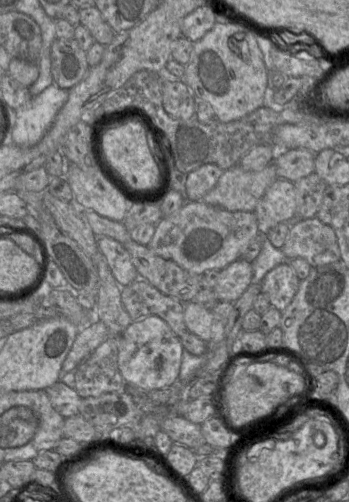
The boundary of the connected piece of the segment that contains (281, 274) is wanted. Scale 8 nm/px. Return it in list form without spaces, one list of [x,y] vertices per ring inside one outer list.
[[[287,261],[277,265],[264,276],[261,292],[268,297],[272,307],[283,311],[297,293],[300,281]]]

